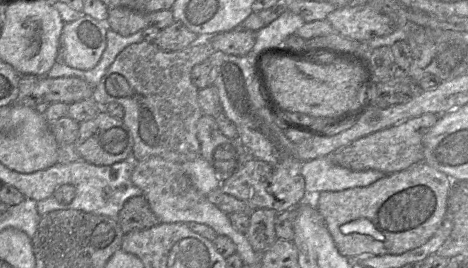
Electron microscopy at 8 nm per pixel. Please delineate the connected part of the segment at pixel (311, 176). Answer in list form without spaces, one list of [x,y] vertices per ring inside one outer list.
[[[320,157],[303,162],[300,174],[305,181],[306,194],[366,187],[386,175],[372,169],[351,171],[333,163],[331,157]]]

